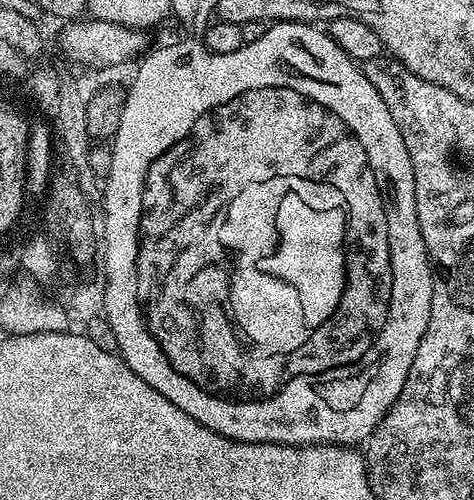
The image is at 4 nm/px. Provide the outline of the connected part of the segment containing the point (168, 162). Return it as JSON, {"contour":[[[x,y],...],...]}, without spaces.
{"contour":[[[286,20],[273,22],[268,25],[268,32],[256,39],[255,42],[242,44],[239,50],[235,50],[235,54],[221,54],[220,56],[212,54],[205,56],[200,50],[187,50],[186,48],[175,50],[172,46],[157,49],[154,47],[140,61],[142,64],[138,66],[137,73],[131,76],[133,96],[129,96],[129,108],[125,108],[125,117],[121,123],[119,154],[113,156],[113,181],[107,181],[104,190],[105,282],[103,281],[103,315],[115,332],[118,342],[117,352],[121,359],[127,362],[127,366],[131,366],[131,370],[135,370],[135,374],[139,374],[139,378],[143,378],[143,382],[147,382],[147,386],[159,390],[159,394],[163,394],[163,398],[167,398],[167,402],[175,402],[175,406],[179,406],[179,410],[191,414],[191,418],[195,418],[195,422],[203,422],[203,426],[207,426],[207,430],[215,430],[215,434],[223,434],[229,440],[238,440],[248,444],[357,446],[368,441],[369,435],[377,429],[381,419],[391,410],[395,398],[399,398],[399,390],[403,390],[403,382],[407,382],[411,362],[415,362],[415,350],[419,350],[419,342],[423,342],[423,334],[427,330],[427,322],[431,318],[435,269],[429,262],[423,234],[419,230],[419,218],[415,214],[415,174],[411,166],[411,154],[407,154],[403,134],[399,134],[399,126],[395,126],[395,118],[391,118],[391,110],[387,110],[387,102],[383,102],[383,98],[379,98],[379,90],[375,90],[375,86],[371,86],[371,82],[367,82],[362,65],[358,61],[352,60],[347,54],[343,54],[343,50],[339,50],[339,46],[335,46],[328,31],[321,29],[320,32],[319,29],[320,27],[317,26],[310,28],[310,25],[287,22]]]}

